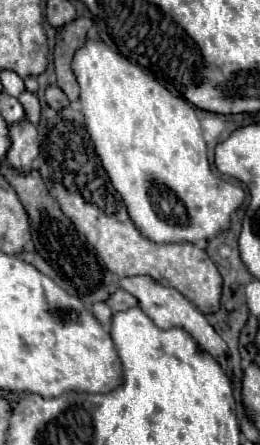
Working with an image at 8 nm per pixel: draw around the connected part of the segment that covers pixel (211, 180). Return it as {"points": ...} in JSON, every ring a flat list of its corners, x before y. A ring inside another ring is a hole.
{"points":[[88,40,76,50,72,70,80,84,80,106,86,118,86,130,96,146,96,154,114,186,122,196,128,216,144,238,156,244,210,240,228,230,230,216,242,206,244,190,238,184,226,182,212,174,206,155,204,129,198,108,188,104,182,96,168,92,152,74,102,40]]}

